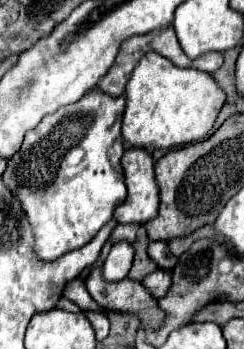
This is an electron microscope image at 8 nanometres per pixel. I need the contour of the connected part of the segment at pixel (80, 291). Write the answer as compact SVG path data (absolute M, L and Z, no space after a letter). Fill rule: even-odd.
M80 278L68 282L68 286L66 286L66 290L64 290L64 296L70 298L74 304L78 304L82 310L104 312L104 308L98 306L98 304L90 298L90 294L88 294L88 290L86 290L86 286L84 286L84 282L82 282Z

